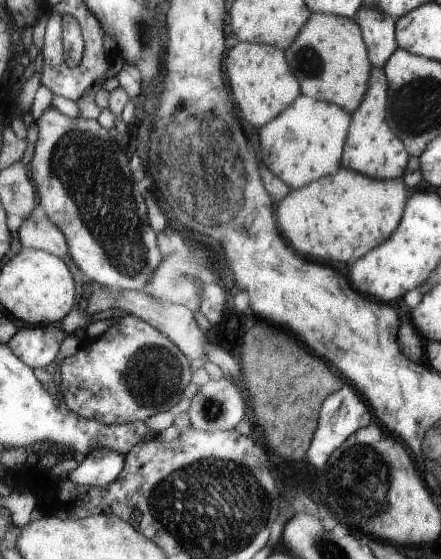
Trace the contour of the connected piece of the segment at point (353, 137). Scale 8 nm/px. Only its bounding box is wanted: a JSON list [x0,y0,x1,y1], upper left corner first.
[342,67,409,180]

